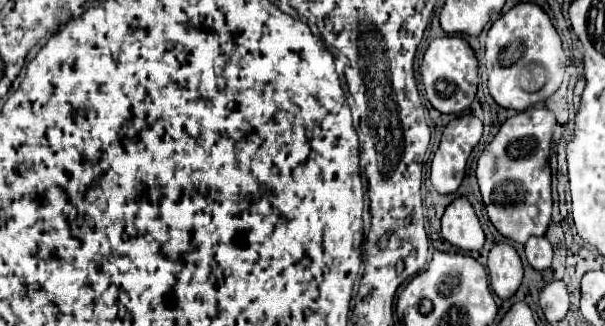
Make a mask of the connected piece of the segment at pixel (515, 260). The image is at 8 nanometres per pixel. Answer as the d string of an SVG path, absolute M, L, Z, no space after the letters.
M504 241L494 243L494 247L488 253L488 275L492 289L500 299L508 299L516 293L516 289L522 283L524 269L520 255L512 245Z

